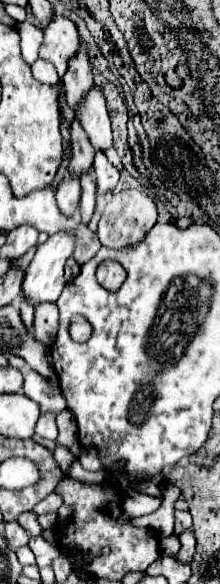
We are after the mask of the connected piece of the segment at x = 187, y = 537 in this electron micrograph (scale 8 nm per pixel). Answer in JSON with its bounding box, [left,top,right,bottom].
[177,530,196,562]

